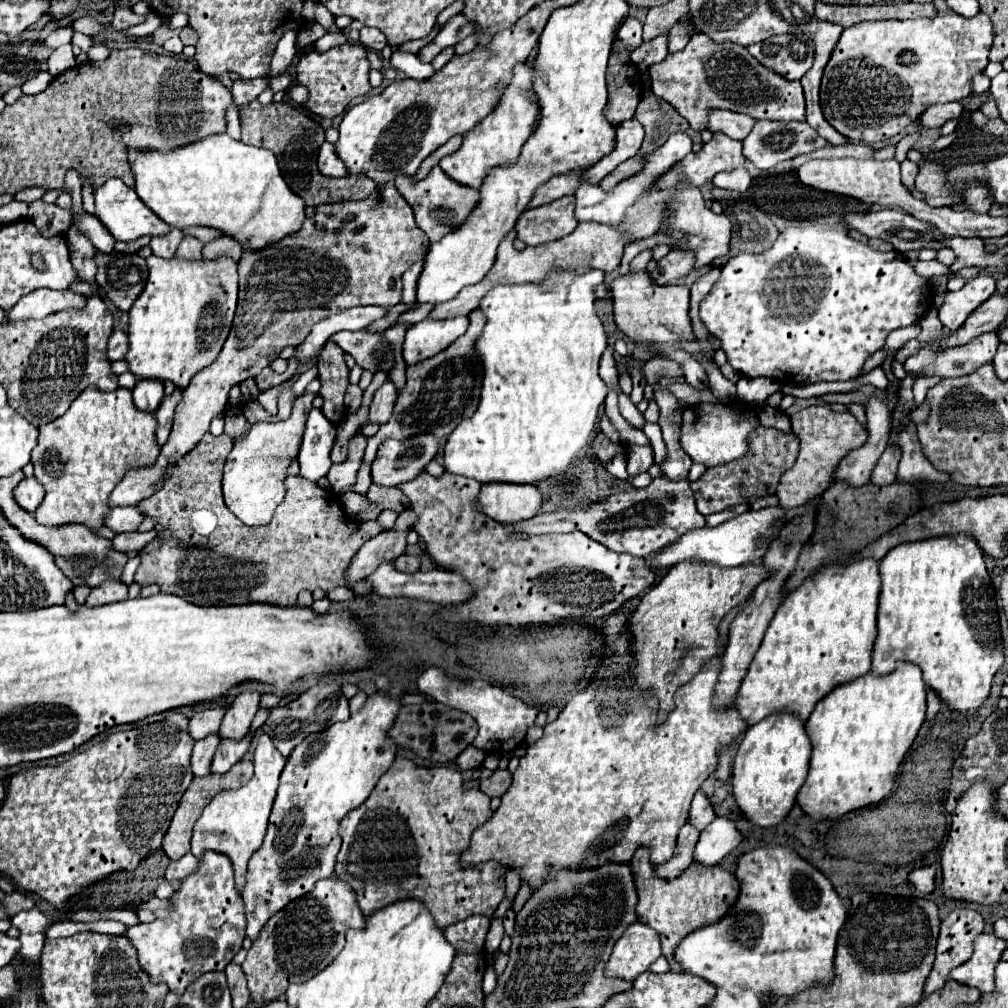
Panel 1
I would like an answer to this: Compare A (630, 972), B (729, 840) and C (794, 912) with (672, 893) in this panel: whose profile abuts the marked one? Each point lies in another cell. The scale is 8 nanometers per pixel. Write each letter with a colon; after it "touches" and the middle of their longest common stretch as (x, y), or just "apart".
A: touches (655, 932)
B: touches (706, 866)
C: touches (708, 924)

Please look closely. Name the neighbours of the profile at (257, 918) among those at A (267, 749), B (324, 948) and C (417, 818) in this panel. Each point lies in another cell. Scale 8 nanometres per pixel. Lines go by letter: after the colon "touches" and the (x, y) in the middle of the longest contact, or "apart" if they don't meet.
A: touches (266, 828)
B: touches (290, 902)
C: touches (356, 808)

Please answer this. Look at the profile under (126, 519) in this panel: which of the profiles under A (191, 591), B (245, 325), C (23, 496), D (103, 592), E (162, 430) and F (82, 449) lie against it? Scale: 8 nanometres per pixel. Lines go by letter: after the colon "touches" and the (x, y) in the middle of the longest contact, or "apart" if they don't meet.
A: touches (141, 510)
B: touches (124, 505)
C: apart
D: apart
E: apart
F: touches (106, 516)

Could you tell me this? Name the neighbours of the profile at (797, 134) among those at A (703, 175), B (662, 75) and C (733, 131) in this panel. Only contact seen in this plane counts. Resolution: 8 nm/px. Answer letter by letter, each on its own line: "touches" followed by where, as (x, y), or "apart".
A: touches (742, 150)
B: touches (781, 120)
C: touches (751, 130)

